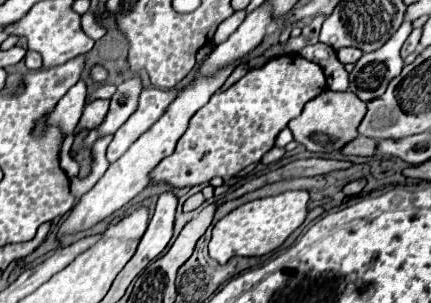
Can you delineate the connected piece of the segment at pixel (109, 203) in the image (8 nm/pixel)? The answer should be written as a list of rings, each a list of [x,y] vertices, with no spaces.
[[[235,60],[231,64],[227,64],[225,68],[213,72],[213,74],[205,74],[205,76],[197,76],[195,80],[191,80],[177,96],[175,100],[167,106],[165,114],[145,132],[139,136],[139,140],[135,140],[133,146],[129,146],[129,150],[113,164],[109,164],[107,172],[101,176],[101,180],[87,192],[81,196],[81,200],[75,204],[75,208],[71,210],[71,214],[67,216],[67,220],[59,226],[59,234],[57,238],[61,238],[63,234],[75,234],[79,230],[87,230],[91,226],[95,226],[97,222],[101,222],[103,218],[111,216],[115,210],[123,208],[131,198],[135,198],[151,180],[151,172],[153,168],[173,152],[177,140],[183,136],[191,116],[207,104],[207,100],[225,84],[227,76],[241,64],[243,60]]]

